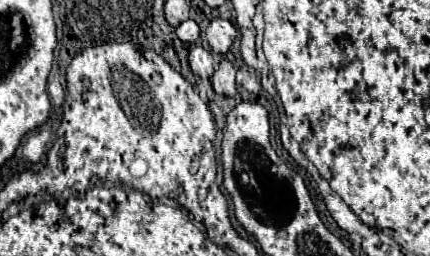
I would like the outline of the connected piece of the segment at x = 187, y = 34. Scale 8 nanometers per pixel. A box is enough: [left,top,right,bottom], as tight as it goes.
[177,19,199,43]

